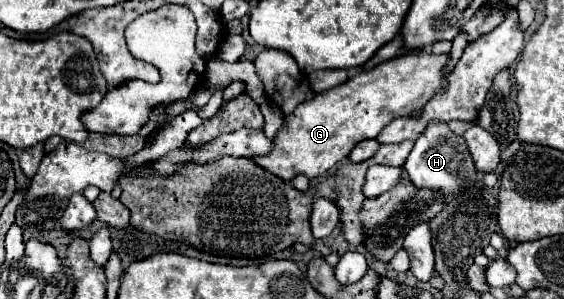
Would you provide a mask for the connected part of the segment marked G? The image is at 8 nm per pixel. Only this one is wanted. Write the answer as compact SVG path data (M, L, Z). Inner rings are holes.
M422 50L382 62L336 88L318 92L284 118L282 128L272 140L274 148L266 156L252 156L252 160L270 174L280 176L284 182L290 182L298 174L304 174L310 180L322 176L344 160L358 142L376 138L390 120L410 116L414 110L422 108L446 82L446 74L442 74L446 62L448 54L436 56Z

